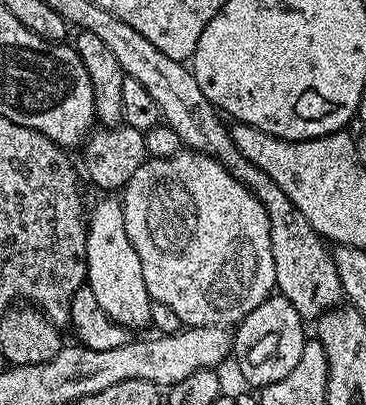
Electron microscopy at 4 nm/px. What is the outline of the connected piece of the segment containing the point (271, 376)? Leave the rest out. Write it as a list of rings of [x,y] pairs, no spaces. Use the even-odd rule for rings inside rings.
[[[272,293],[249,316],[245,316],[233,330],[233,362],[239,365],[239,374],[254,388],[262,388],[277,380],[285,380],[289,372],[293,372],[297,360],[301,360],[301,352],[305,335],[303,335],[305,319],[285,300],[282,294]]]

